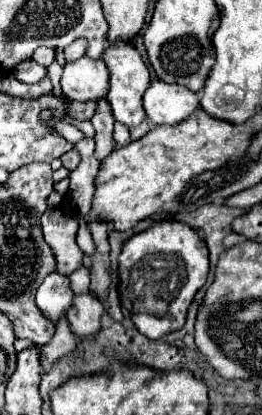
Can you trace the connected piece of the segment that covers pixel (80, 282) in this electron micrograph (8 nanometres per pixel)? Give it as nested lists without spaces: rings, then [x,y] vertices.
[[[82,265],[80,269],[76,269],[76,271],[70,275],[70,285],[72,285],[72,289],[74,289],[76,295],[88,291],[88,287],[90,287],[90,275],[88,275],[88,273],[90,273],[88,267]]]

